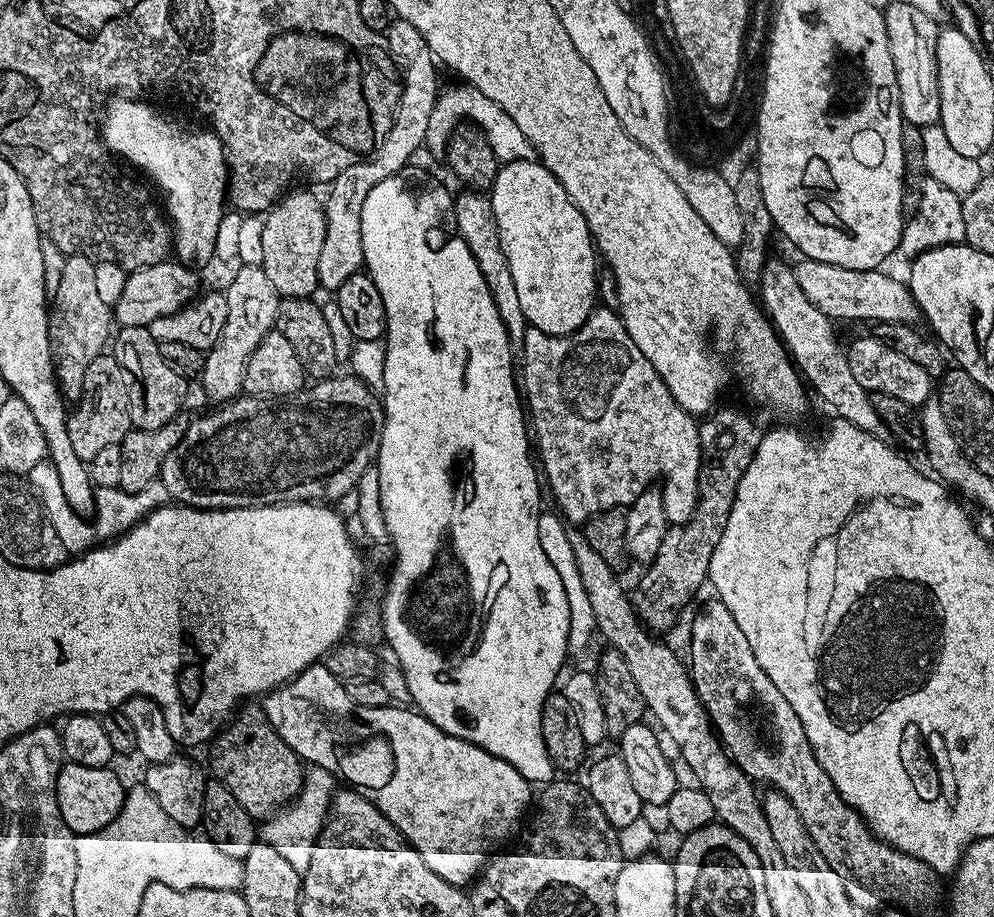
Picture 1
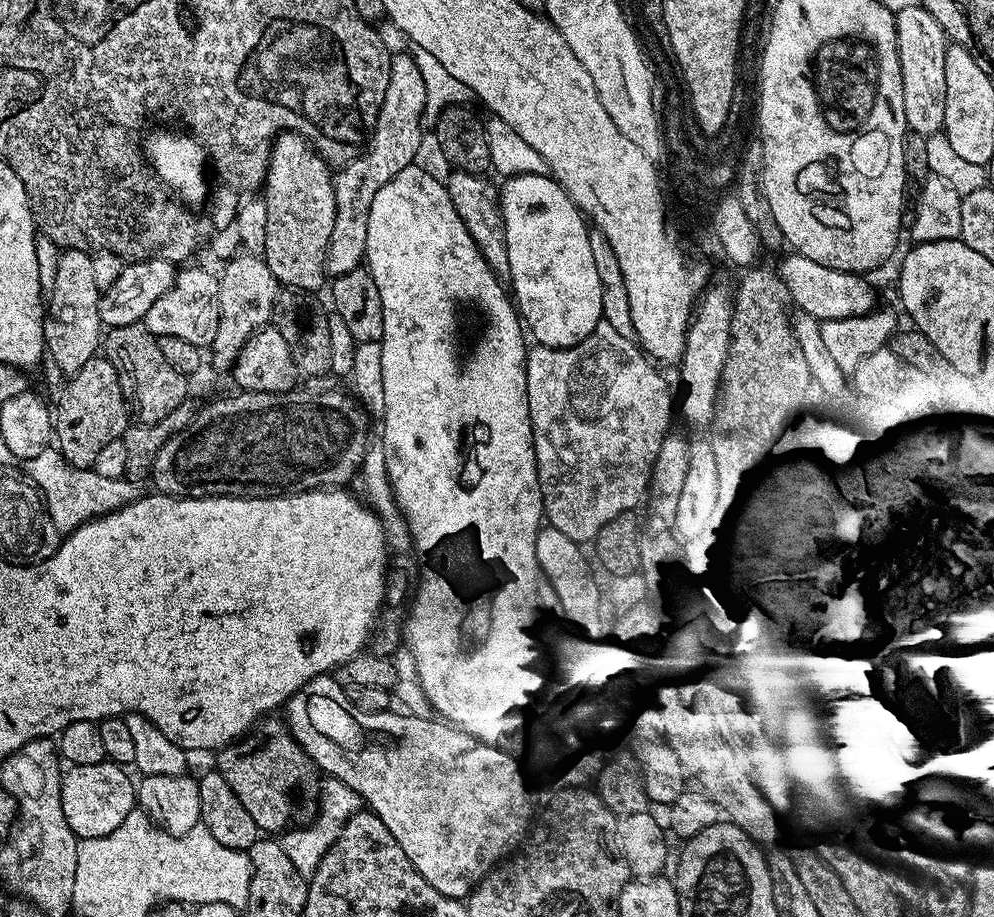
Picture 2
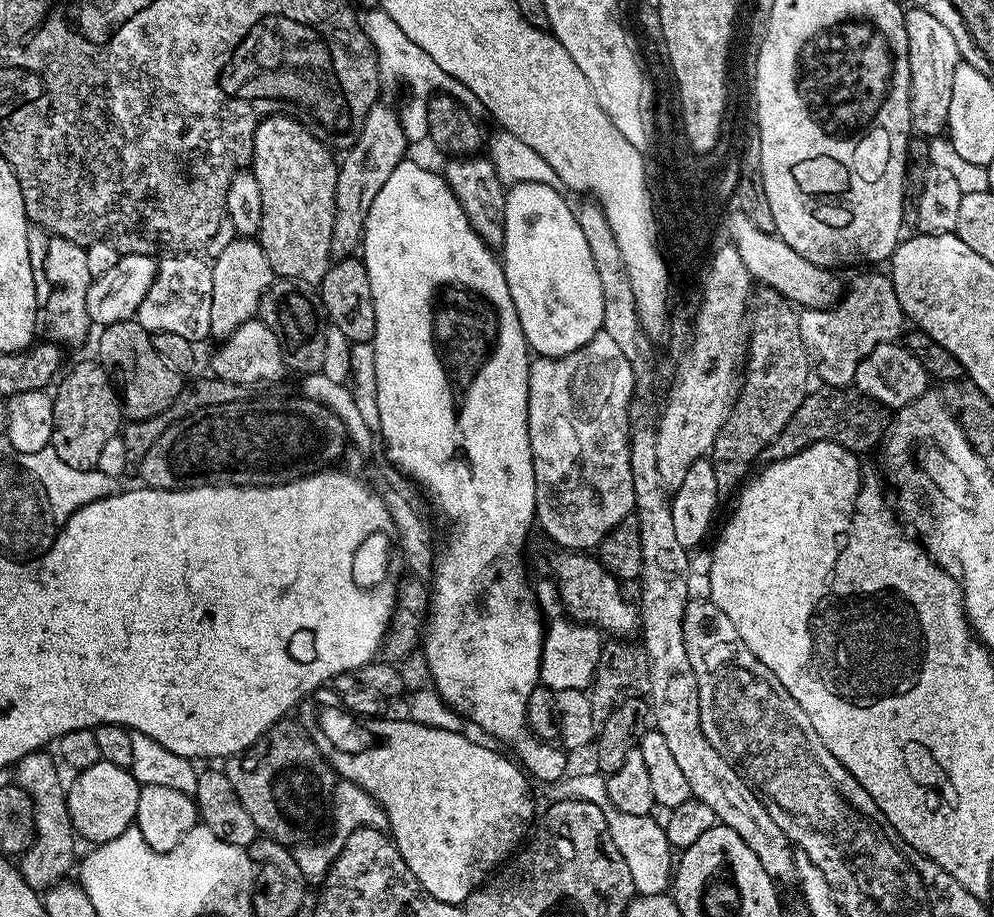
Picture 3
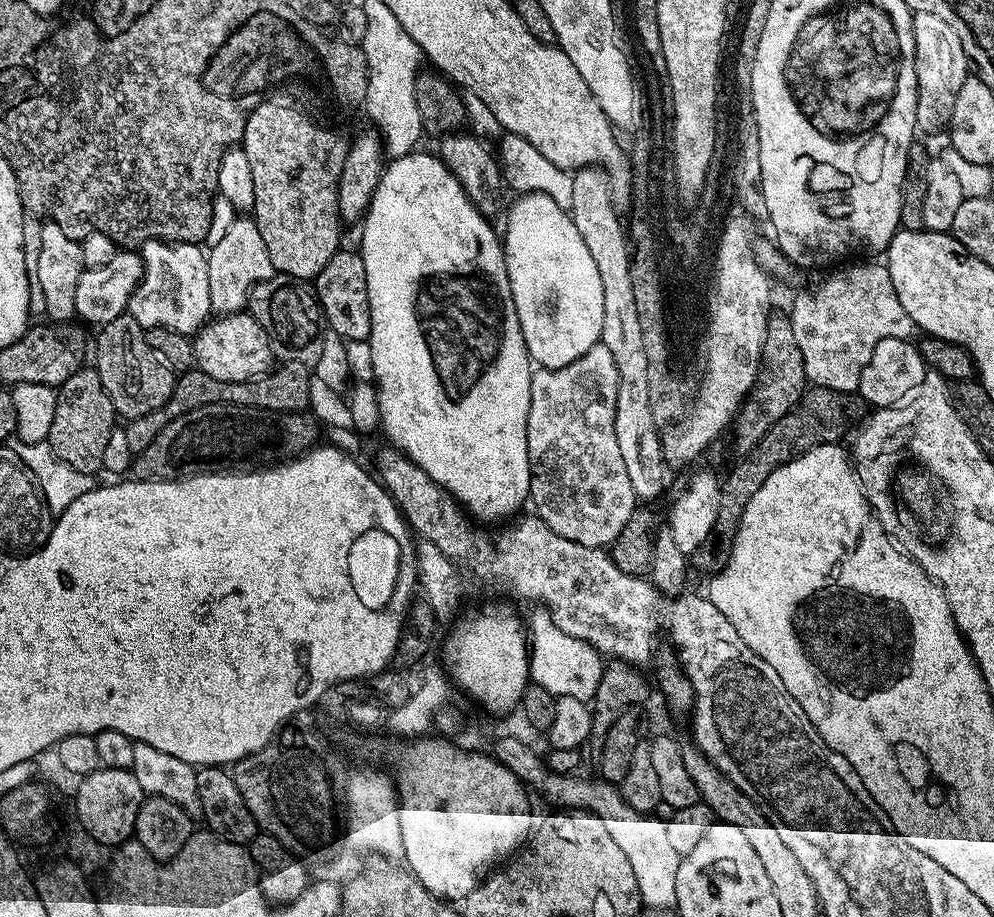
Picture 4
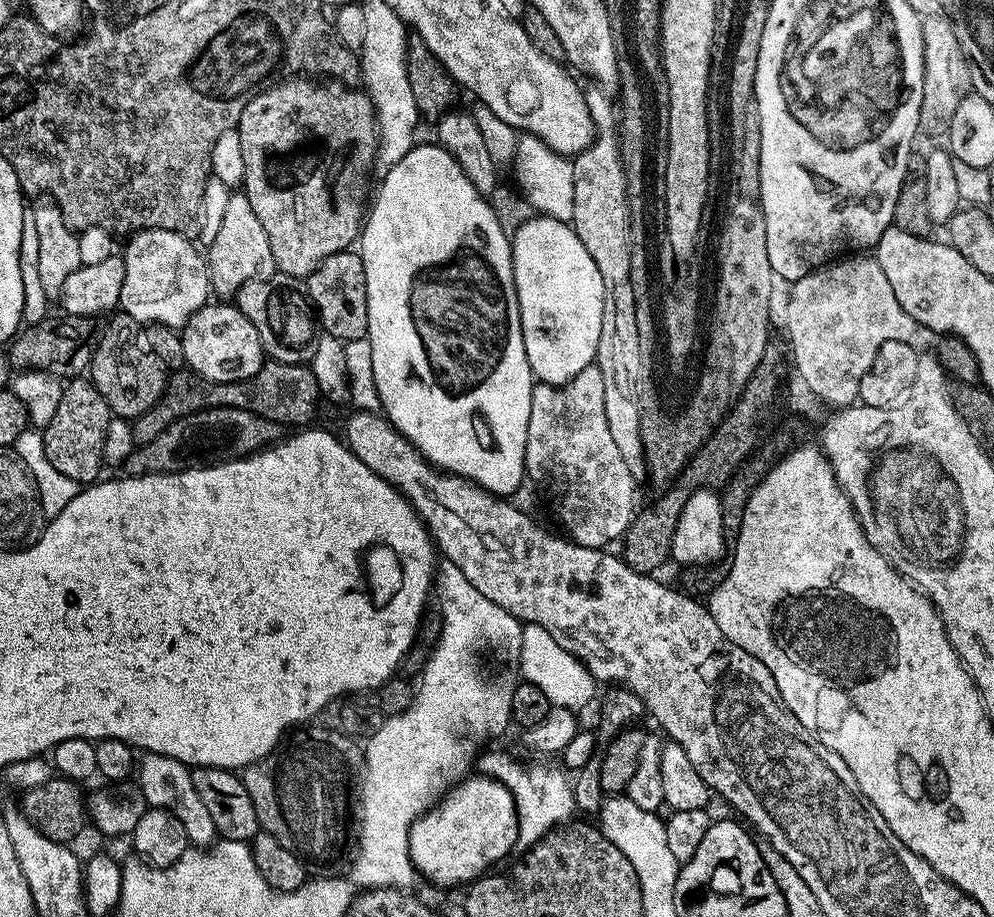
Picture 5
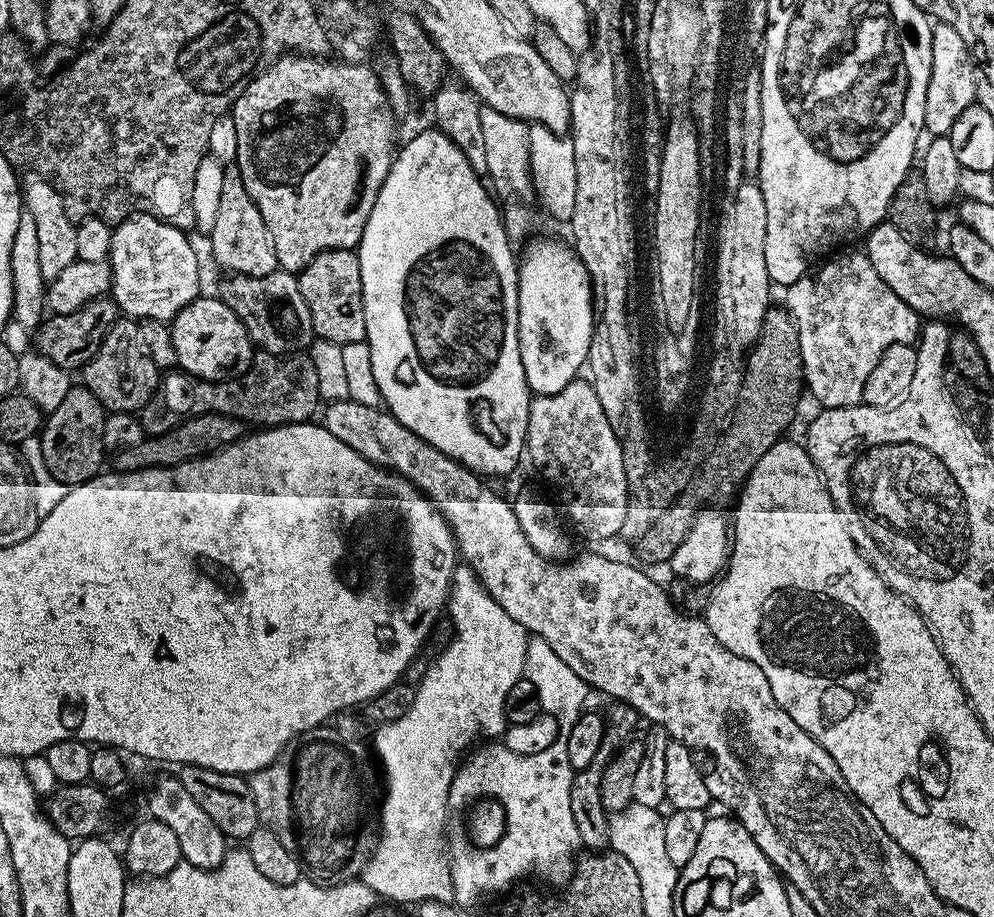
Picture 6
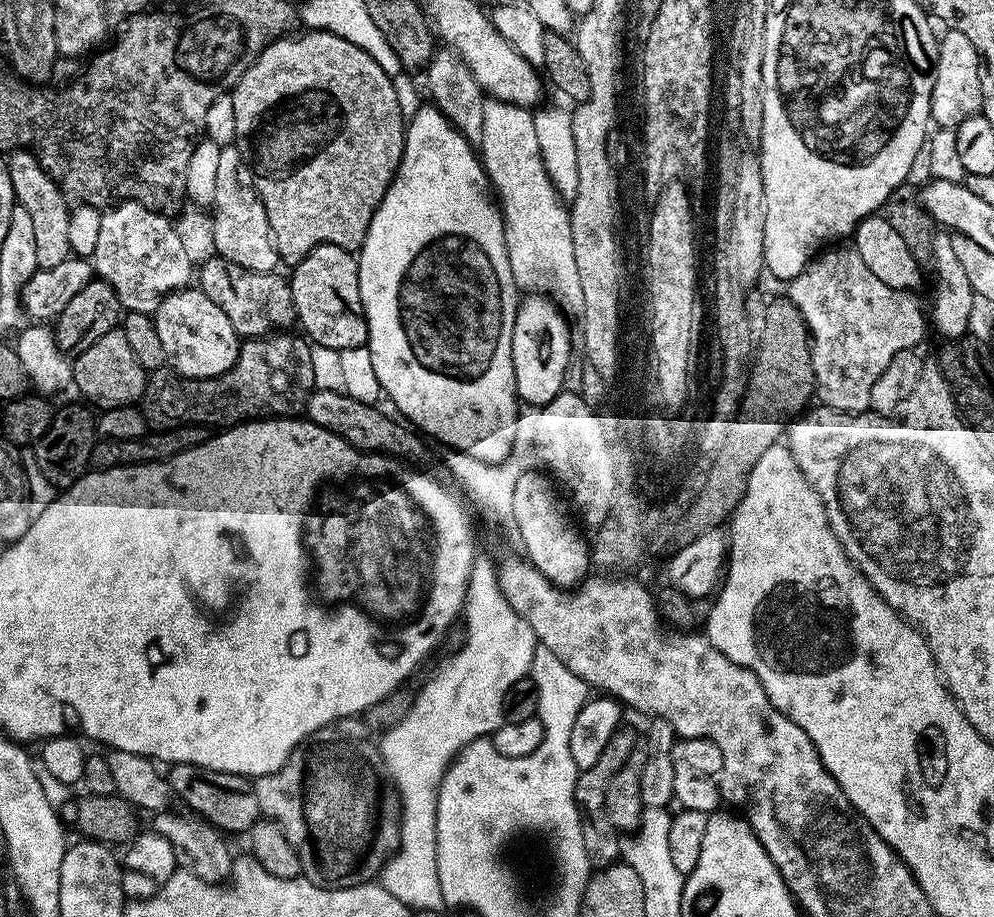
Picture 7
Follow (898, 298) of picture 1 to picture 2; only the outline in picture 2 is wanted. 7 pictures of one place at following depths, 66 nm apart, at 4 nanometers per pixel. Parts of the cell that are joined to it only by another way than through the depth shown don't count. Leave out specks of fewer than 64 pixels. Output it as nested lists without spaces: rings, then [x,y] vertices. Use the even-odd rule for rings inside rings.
[[[799,254],[791,255],[778,264],[778,271],[791,303],[798,304],[796,306],[801,311],[823,322],[859,316],[873,307],[872,288],[864,281],[867,279],[863,275],[822,266],[822,262],[814,262],[814,258],[806,258]]]

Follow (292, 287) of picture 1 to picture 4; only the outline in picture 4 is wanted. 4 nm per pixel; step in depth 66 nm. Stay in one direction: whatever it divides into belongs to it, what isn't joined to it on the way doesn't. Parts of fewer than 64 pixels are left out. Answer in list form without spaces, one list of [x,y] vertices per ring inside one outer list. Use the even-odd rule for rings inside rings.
[[[265,102],[248,115],[242,147],[250,161],[250,178],[254,178],[251,215],[258,226],[258,234],[262,234],[262,242],[266,242],[266,251],[277,274],[305,282],[315,281],[332,255],[341,251],[338,188],[349,145],[349,137],[315,124],[302,109],[291,108],[288,104]]]

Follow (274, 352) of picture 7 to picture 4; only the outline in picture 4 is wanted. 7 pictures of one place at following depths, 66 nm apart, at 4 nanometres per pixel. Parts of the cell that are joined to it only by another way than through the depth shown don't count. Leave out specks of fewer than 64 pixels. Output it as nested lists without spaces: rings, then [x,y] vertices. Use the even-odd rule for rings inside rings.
[[[289,363],[267,372],[265,376],[260,376],[257,380],[247,380],[245,384],[218,382],[218,378],[210,378],[210,374],[199,370],[179,373],[174,390],[165,404],[158,406],[158,410],[150,414],[142,414],[123,425],[126,443],[130,445],[133,454],[146,450],[146,446],[150,446],[154,438],[158,438],[160,431],[170,421],[207,404],[237,404],[249,410],[262,412],[304,412],[310,402],[311,380],[312,376],[305,365]]]

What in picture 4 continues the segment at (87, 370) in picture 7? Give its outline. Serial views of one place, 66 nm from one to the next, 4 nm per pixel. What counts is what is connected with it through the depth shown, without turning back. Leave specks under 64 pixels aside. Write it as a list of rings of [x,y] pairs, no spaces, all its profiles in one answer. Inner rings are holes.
[[[127,314],[103,325],[94,336],[95,370],[102,378],[102,386],[114,406],[117,417],[125,421],[158,410],[170,398],[178,373],[172,369],[166,357],[144,337],[145,329],[133,316]]]

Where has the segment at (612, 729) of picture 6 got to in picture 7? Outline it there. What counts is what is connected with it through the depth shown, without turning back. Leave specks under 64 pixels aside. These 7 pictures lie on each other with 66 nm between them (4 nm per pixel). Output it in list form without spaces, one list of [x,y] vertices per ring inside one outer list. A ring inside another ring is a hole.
[[[622,726],[606,742],[606,750],[598,757],[594,766],[583,769],[576,777],[574,786],[574,802],[578,802],[578,814],[582,818],[582,843],[586,846],[586,854],[590,854],[593,865],[607,866],[619,861],[622,856],[622,836],[606,818],[606,786],[614,779],[614,774],[626,766],[626,758],[638,747],[636,732],[628,726]]]

